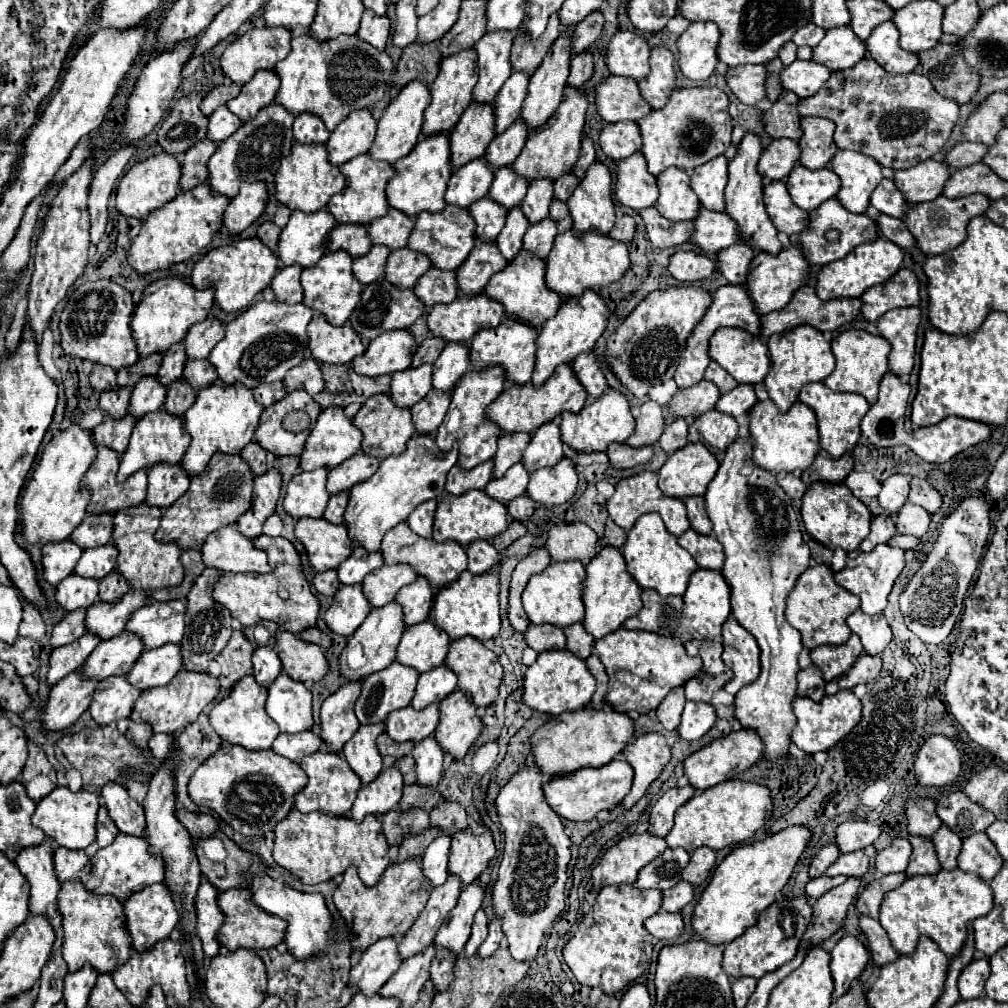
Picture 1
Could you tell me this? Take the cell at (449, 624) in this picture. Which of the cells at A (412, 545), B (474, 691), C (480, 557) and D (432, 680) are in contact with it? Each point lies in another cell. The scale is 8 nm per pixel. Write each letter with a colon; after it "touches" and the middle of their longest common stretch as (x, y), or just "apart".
A: touches (452, 581)
B: touches (470, 636)
C: touches (484, 571)
D: apart

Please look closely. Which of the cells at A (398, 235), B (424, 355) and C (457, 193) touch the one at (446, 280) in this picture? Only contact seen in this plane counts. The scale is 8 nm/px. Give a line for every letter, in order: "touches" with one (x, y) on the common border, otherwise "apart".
A: apart
B: apart
C: apart

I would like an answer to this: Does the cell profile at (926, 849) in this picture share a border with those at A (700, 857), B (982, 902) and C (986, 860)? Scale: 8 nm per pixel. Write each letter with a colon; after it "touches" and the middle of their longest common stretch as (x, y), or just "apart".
A: apart
B: touches (925, 874)
C: apart

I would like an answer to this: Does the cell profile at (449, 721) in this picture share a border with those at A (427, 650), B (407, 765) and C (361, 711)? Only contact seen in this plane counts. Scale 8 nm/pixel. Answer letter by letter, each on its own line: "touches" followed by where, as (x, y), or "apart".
A: apart
B: apart
C: apart

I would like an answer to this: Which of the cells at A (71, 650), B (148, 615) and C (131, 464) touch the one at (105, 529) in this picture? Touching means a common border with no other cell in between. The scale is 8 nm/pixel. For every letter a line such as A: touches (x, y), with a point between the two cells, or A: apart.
A: apart
B: apart
C: apart

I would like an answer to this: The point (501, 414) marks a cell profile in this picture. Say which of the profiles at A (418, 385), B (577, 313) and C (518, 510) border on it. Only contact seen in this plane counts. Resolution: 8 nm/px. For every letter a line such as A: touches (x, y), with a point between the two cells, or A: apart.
A: apart
B: touches (550, 375)
C: apart

